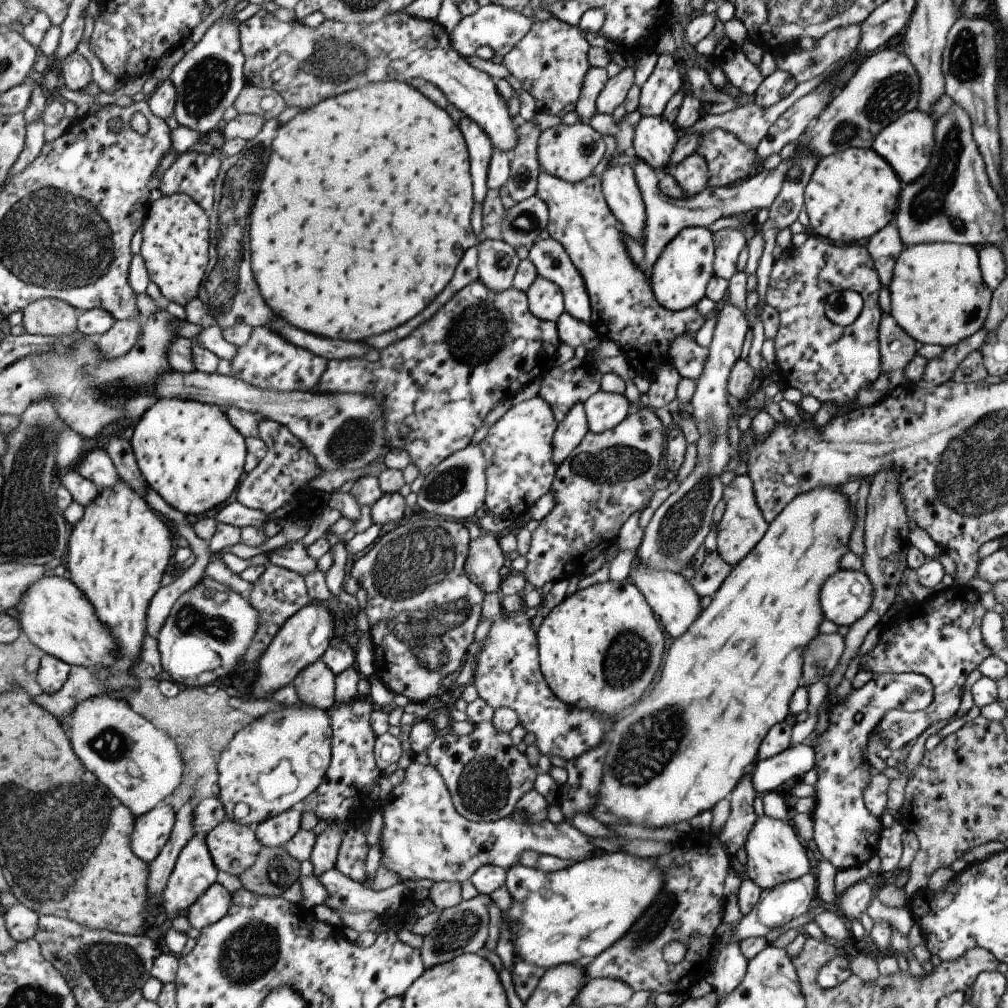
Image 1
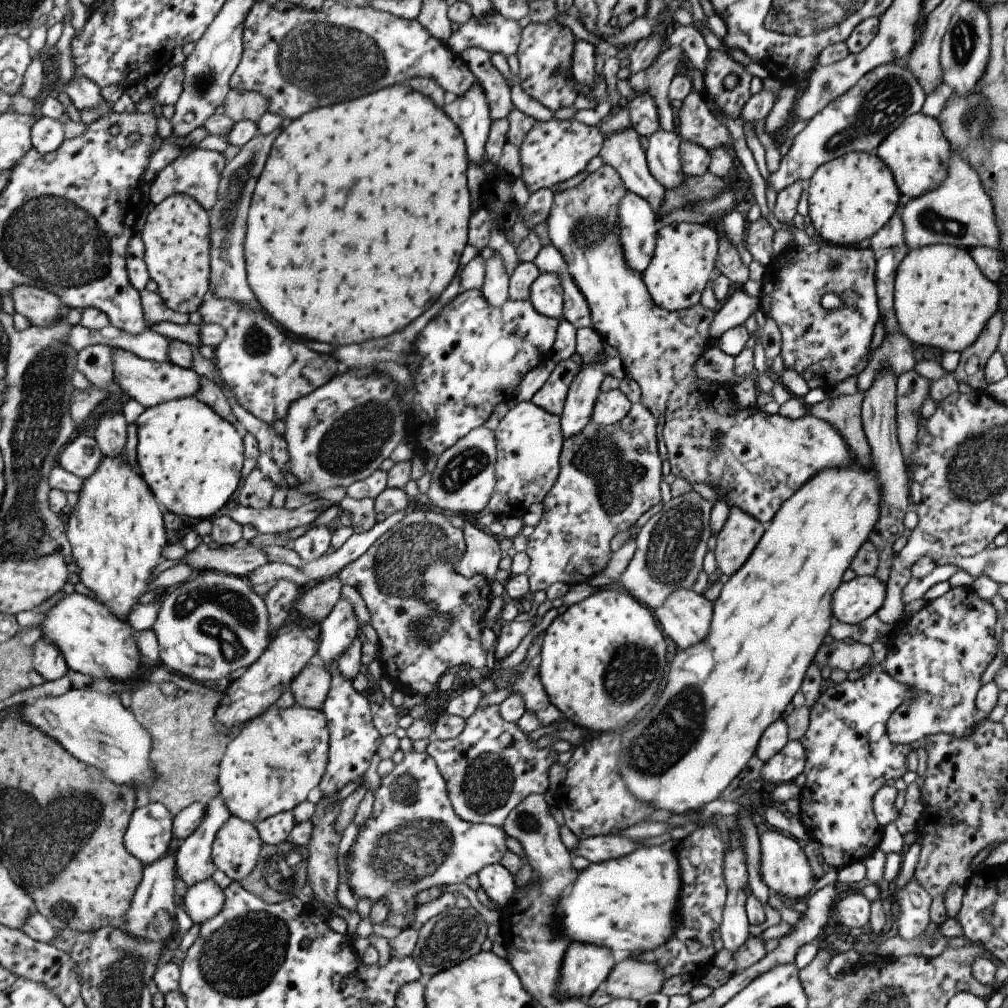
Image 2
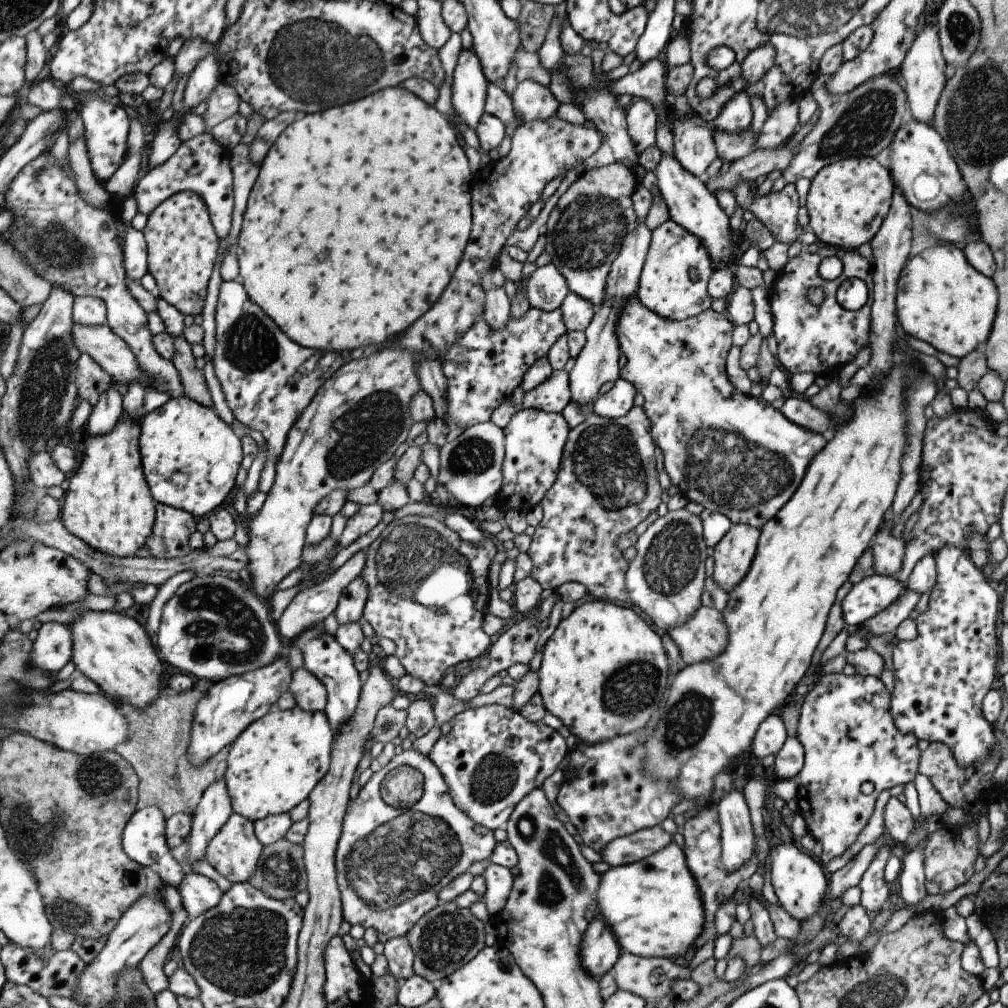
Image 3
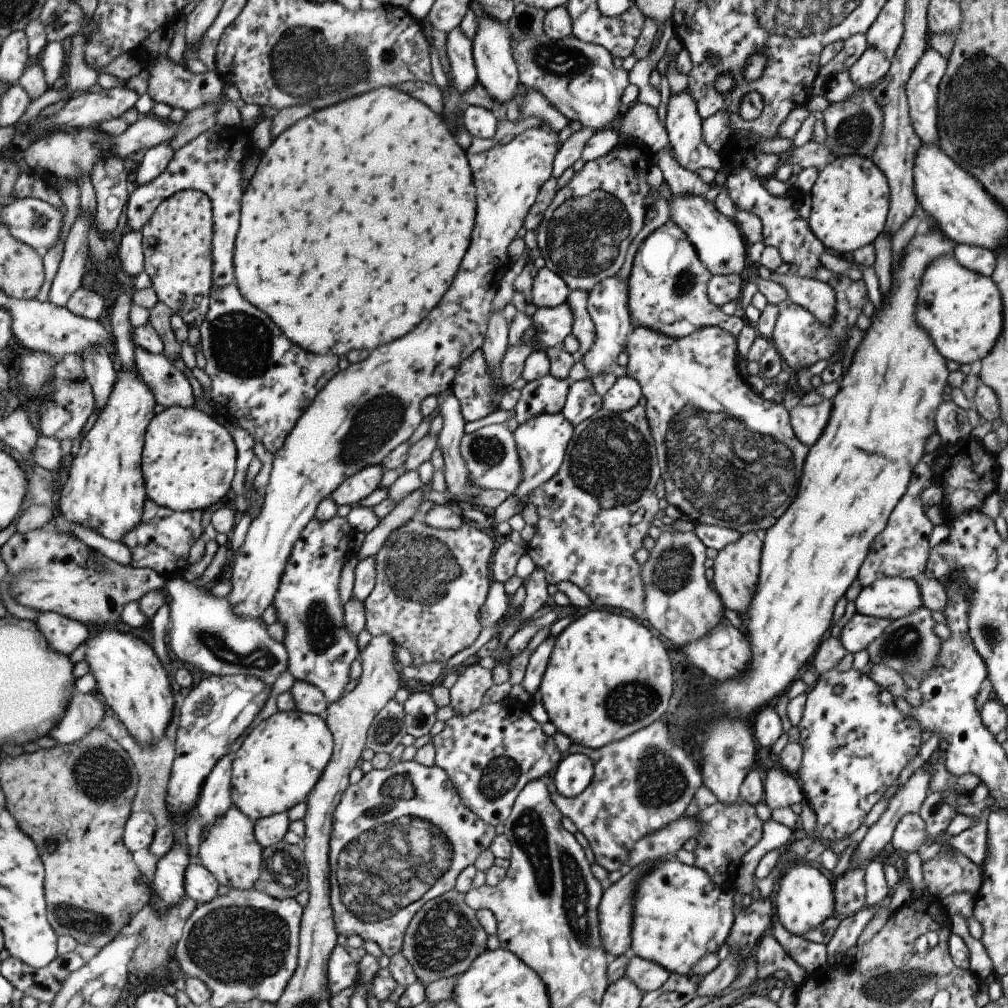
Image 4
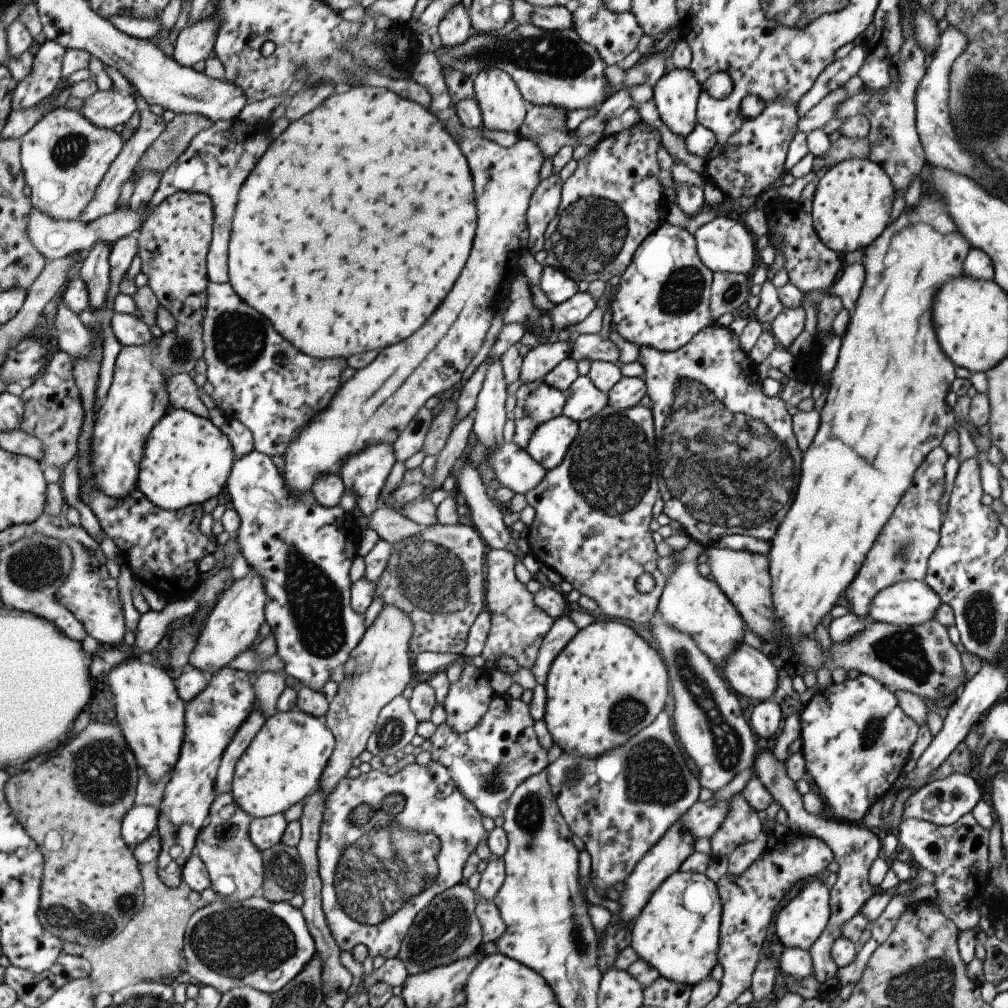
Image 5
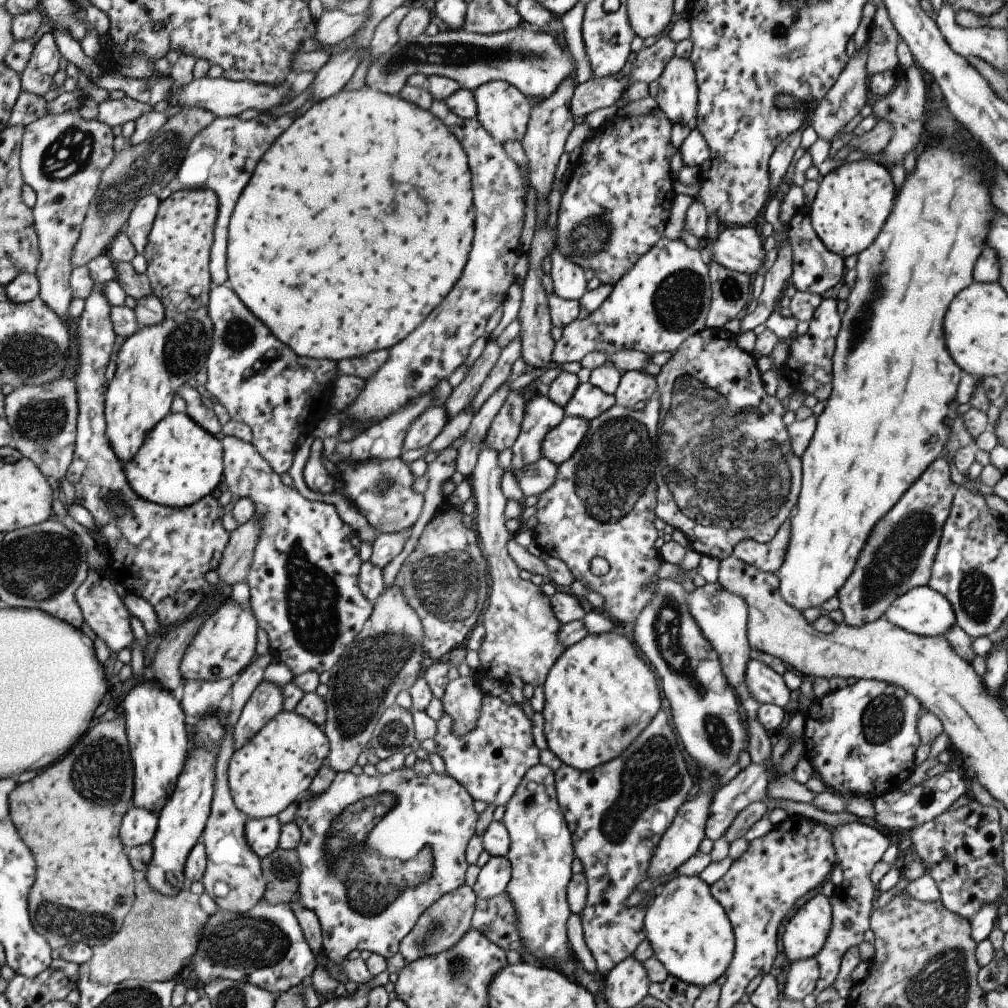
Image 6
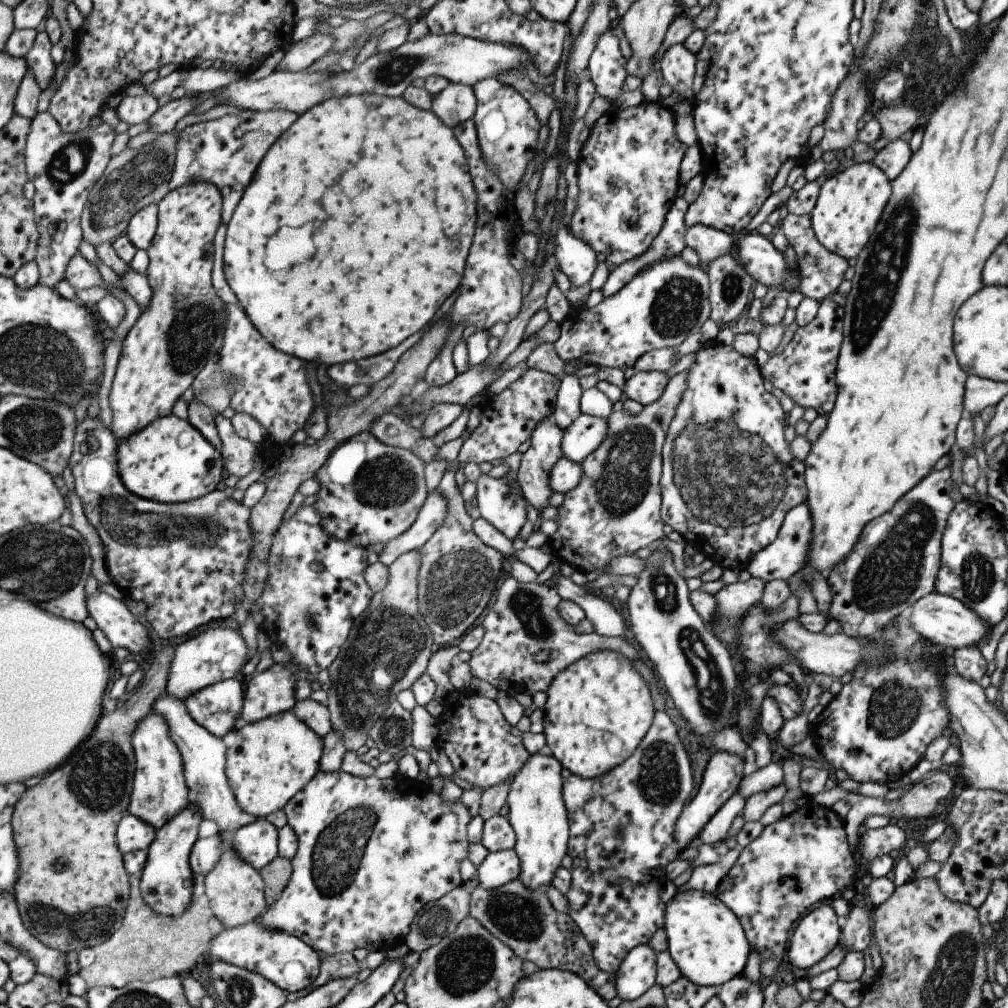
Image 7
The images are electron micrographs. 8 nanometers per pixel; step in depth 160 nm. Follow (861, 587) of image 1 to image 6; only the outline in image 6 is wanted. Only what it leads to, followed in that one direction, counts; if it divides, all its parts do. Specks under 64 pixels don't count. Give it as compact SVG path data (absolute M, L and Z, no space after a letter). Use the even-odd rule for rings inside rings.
M927 585L910 588L905 594L898 596L883 616L893 626L922 637L945 636L946 631L955 624L955 615L949 601L938 592L932 591Z

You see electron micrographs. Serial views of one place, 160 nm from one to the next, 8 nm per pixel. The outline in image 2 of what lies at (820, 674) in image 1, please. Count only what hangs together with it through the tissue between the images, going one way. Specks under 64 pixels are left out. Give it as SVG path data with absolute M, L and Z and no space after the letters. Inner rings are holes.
M833 641L828 646L821 646L816 650L813 661L817 662L820 669L823 664L828 664L831 669L839 669L843 672L860 669L871 658L871 646L861 643L844 644L841 641Z

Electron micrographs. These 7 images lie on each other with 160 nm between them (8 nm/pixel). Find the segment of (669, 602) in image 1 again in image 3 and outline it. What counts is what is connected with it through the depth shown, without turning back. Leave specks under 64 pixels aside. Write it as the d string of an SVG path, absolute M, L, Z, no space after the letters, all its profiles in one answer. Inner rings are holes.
M701 605L693 616L681 626L668 629L667 634L679 649L683 662L687 665L717 658L728 644L728 630L722 614L714 608Z

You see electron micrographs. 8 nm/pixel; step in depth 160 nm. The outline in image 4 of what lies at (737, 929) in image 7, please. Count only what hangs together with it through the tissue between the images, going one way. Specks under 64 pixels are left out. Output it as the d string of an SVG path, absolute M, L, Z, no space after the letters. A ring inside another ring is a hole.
M675 855L649 864L650 870L641 877L633 897L633 918L629 954L661 965L668 973L698 977L707 975L717 966L717 950L724 943L733 922L731 890L717 886L708 874L695 865L679 863Z

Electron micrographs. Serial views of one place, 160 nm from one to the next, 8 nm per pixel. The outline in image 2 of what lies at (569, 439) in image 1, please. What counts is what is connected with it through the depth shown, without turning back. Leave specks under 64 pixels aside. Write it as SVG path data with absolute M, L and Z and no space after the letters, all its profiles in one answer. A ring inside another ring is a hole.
M603 351L589 362L581 364L569 383L559 416L564 438L577 434L590 421L601 381L605 377L613 377L618 381L626 377L619 357L607 356Z

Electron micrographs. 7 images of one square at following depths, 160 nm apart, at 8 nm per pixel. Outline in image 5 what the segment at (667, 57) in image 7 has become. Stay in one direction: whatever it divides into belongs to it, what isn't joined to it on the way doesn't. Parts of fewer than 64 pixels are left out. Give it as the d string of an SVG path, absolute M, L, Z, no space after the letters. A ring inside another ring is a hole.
M669 67L652 86L652 99L663 124L684 138L695 128L696 104L702 88L687 69Z

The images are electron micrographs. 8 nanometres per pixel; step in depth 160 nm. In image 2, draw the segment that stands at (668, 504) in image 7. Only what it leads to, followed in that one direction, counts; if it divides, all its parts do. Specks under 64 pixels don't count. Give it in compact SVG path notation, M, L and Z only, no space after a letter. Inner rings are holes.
M601 165L592 173L587 173L584 180L573 186L572 188L557 192L553 194L552 207L549 211L547 221L548 242L553 245L557 252L561 253L561 258L566 262L566 269L571 276L573 284L581 291L583 298L590 310L590 317L593 328L599 334L604 344L615 348L619 353L625 376L631 380L635 380L640 388L640 403L656 418L663 416L663 428L661 428L661 436L668 454L668 462L670 466L670 473L673 476L683 478L689 484L701 482L709 487L715 486L720 489L724 502L729 502L731 507L740 508L744 513L752 516L758 520L763 526L773 518L774 512L791 496L809 477L812 477L818 470L822 468L829 468L835 466L843 466L855 461L852 453L848 450L841 435L824 420L815 418L811 414L805 414L798 419L790 419L781 416L779 413L774 415L765 414L754 405L748 407L740 407L735 403L731 396L730 389L726 389L726 384L711 383L707 379L702 379L697 376L694 371L694 364L701 353L711 347L717 347L717 340L711 340L708 328L710 327L712 318L715 316L713 309L704 308L700 303L695 306L680 310L680 311L666 311L653 304L643 281L641 275L633 272L628 265L625 264L620 240L619 240L619 221L618 221L618 206L620 199L627 192L624 184L621 182L621 177L609 165Z

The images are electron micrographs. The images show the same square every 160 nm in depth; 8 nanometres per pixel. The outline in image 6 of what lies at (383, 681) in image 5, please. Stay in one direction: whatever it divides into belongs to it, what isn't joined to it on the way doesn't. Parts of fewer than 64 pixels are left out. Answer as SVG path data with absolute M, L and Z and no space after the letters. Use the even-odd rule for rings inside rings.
M399 585L384 587L384 591L372 602L369 618L363 623L355 638L345 647L336 664L331 668L331 676L326 682L327 692L322 697L326 704L326 719L321 726L328 740L328 753L325 758L327 766L334 772L349 771L355 764L357 756L366 751L373 728L379 716L387 706L395 703L395 696L400 690L408 688L417 680L421 670L421 660L426 650L422 645L423 629L418 614L405 600L404 592Z

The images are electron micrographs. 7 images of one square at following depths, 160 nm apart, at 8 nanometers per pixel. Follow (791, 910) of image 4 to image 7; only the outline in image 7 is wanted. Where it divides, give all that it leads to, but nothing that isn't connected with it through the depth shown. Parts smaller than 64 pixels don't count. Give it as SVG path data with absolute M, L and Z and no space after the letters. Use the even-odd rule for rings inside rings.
M830 905L817 906L791 932L785 952L789 962L808 970L838 944L840 930L840 920Z

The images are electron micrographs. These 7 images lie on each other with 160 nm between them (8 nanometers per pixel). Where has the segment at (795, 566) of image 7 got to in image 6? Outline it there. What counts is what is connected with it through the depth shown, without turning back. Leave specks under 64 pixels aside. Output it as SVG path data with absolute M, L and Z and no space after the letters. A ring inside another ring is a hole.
M786 518L774 537L766 543L751 539L740 540L732 548L732 555L759 572L775 573L781 566L790 539L790 518Z

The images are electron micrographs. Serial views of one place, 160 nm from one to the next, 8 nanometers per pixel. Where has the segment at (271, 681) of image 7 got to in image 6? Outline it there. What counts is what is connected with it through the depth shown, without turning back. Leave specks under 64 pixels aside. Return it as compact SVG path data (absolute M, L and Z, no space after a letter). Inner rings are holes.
M267 679L259 681L245 701L233 727L234 752L282 710L282 702L281 687Z

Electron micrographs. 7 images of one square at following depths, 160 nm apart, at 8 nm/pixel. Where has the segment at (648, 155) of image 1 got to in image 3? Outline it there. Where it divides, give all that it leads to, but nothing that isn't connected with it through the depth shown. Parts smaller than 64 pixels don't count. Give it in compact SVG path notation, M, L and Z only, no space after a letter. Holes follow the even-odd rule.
M661 155L653 173L657 178L658 190L667 207L669 219L699 239L711 259L713 268L725 268L732 257L735 239L732 238L729 229L729 217L723 212L710 190L700 178L690 175L673 156Z

